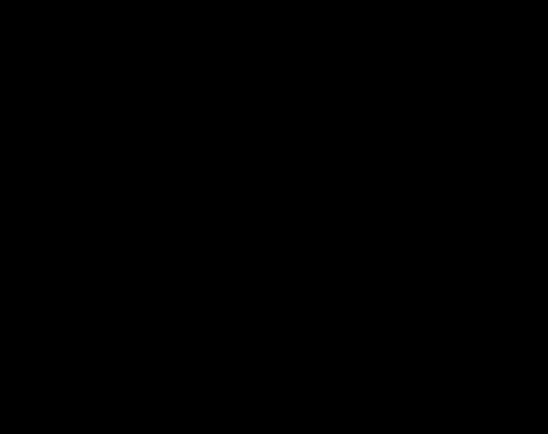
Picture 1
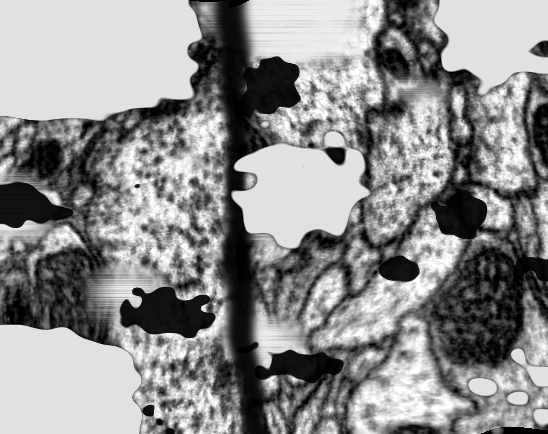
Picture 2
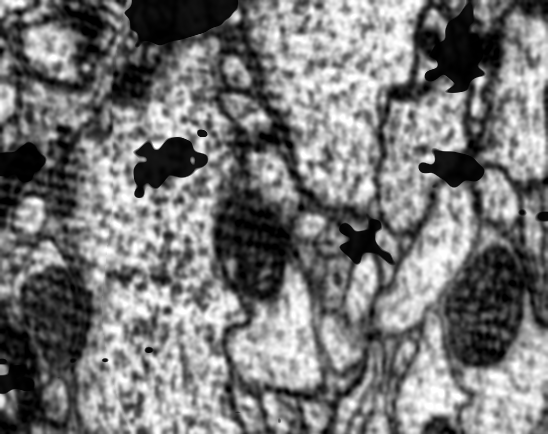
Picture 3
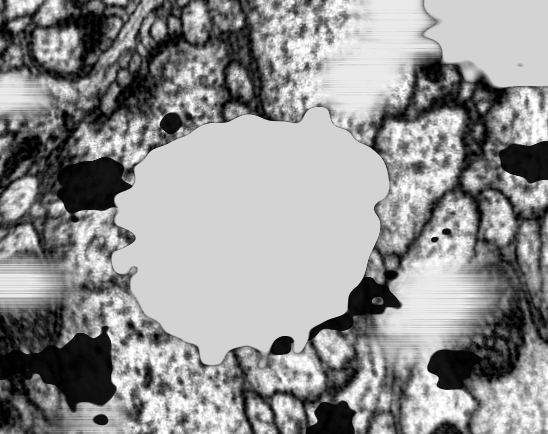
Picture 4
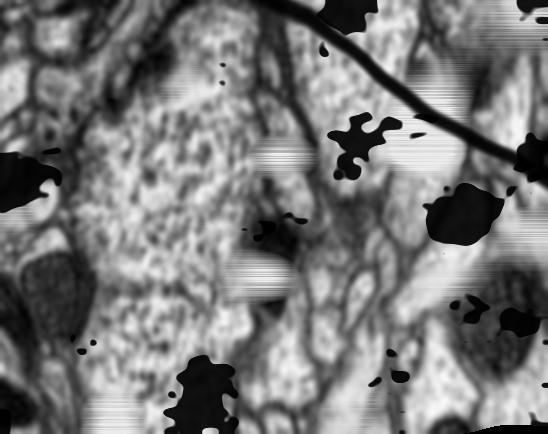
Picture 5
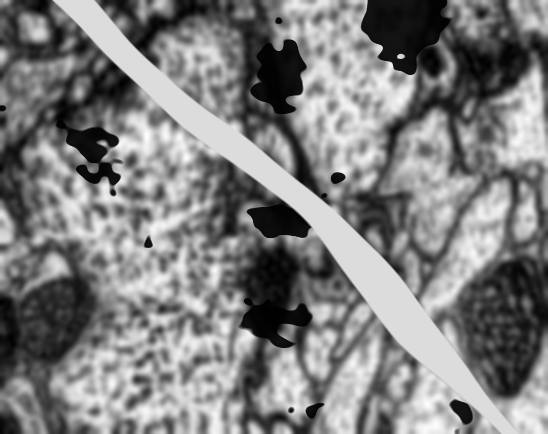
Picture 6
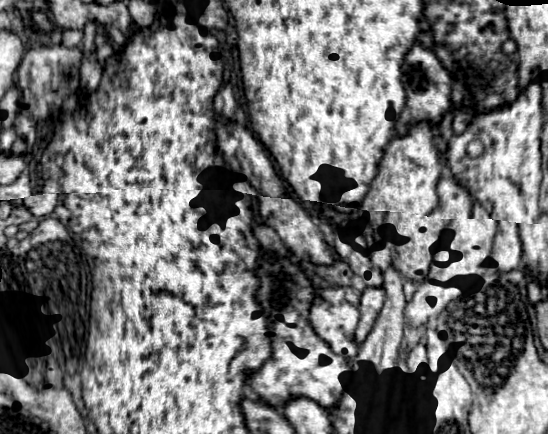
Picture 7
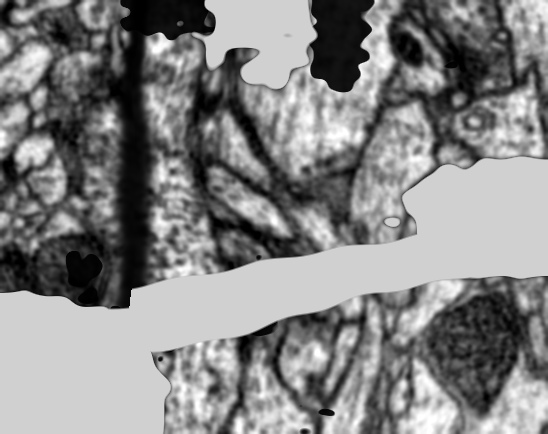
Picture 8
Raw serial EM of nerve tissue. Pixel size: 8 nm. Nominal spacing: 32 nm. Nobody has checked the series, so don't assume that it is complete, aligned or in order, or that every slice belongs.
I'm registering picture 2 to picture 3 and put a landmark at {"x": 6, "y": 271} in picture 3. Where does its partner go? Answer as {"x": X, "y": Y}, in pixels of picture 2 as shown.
{"x": 19, "y": 250}

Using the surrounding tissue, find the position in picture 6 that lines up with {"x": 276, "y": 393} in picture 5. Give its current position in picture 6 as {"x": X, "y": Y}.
{"x": 279, "y": 399}

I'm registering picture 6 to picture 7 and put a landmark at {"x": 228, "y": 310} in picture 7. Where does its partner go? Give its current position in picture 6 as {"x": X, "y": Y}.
{"x": 231, "y": 322}

